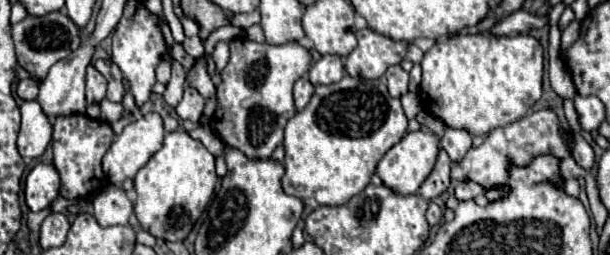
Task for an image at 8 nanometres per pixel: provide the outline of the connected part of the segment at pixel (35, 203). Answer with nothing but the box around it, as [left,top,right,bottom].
[25,163,59,211]

